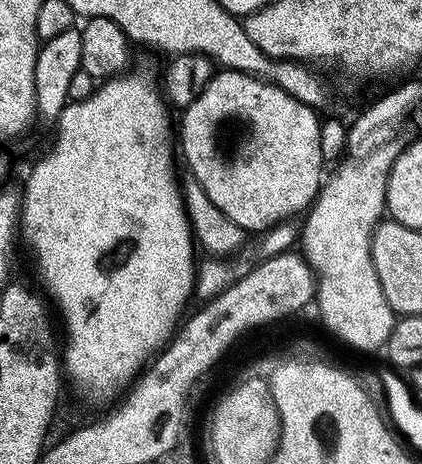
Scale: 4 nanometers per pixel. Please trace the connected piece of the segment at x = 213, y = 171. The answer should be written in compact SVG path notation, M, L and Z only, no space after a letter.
M235 69L216 72L207 86L195 97L195 101L182 110L183 126L180 129L178 126L177 129L178 144L179 141L183 144L182 160L183 157L187 160L187 165L191 168L190 176L201 183L205 195L209 195L209 199L222 213L229 215L229 219L233 219L233 223L237 223L244 231L250 231L252 234L255 232L255 235L262 234L275 225L282 225L295 219L291 217L297 216L296 218L298 218L300 214L315 204L315 198L319 196L319 190L325 180L325 172L323 173L325 162L321 157L320 148L321 131L319 126L321 117L315 113L318 112L312 106L293 99L293 95L281 91L281 87L270 85L258 77L250 77L247 73L239 73Z

